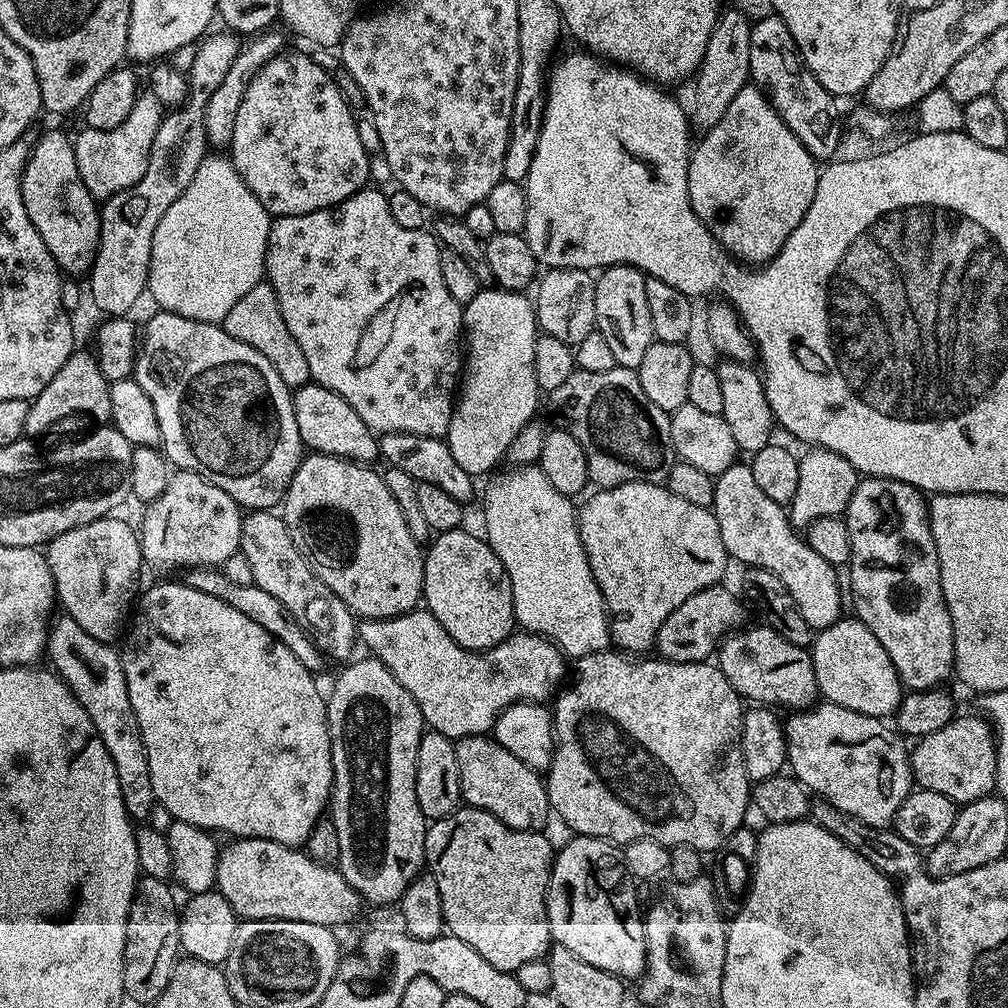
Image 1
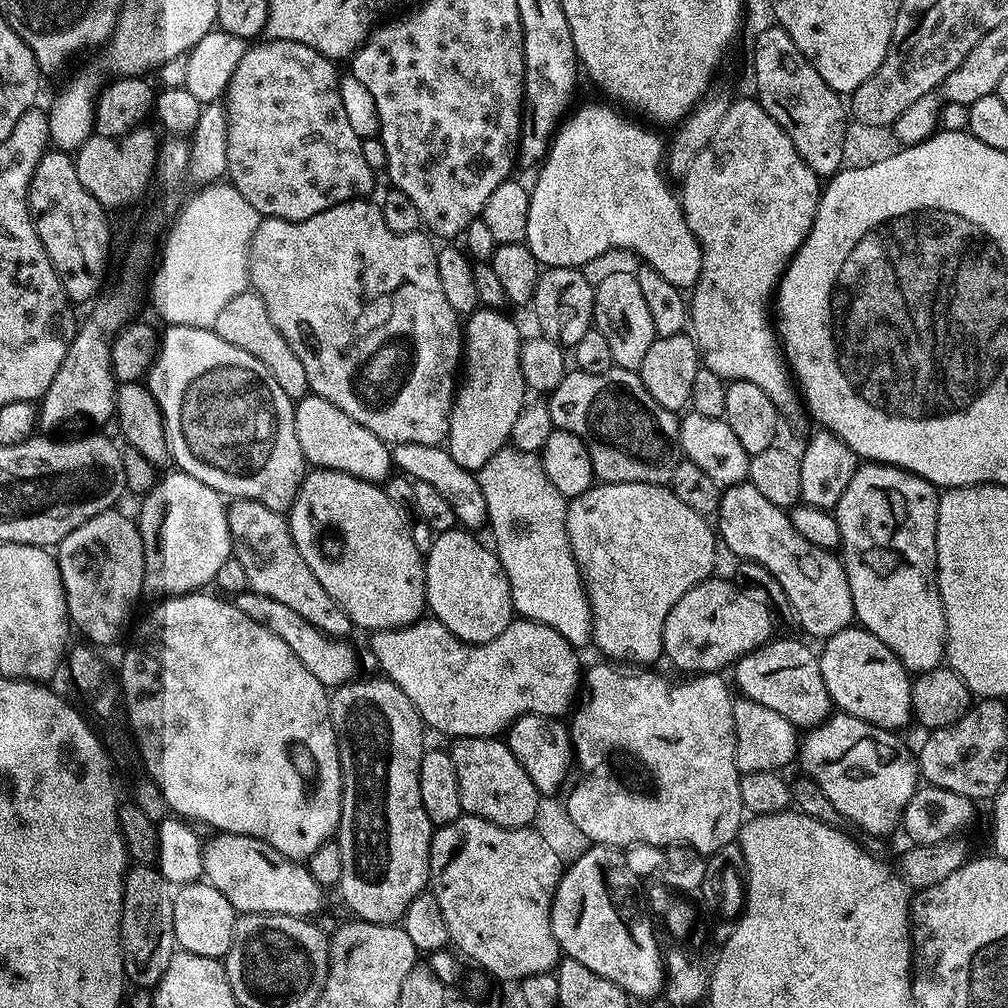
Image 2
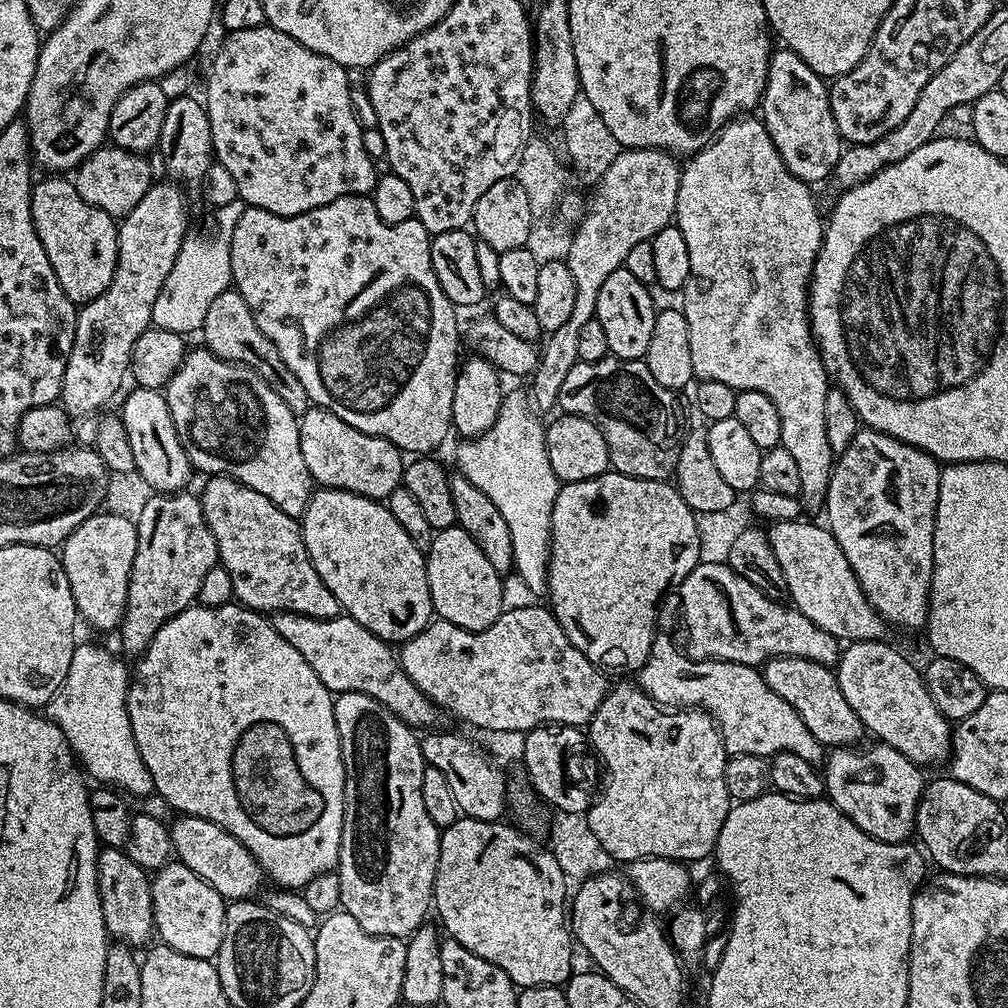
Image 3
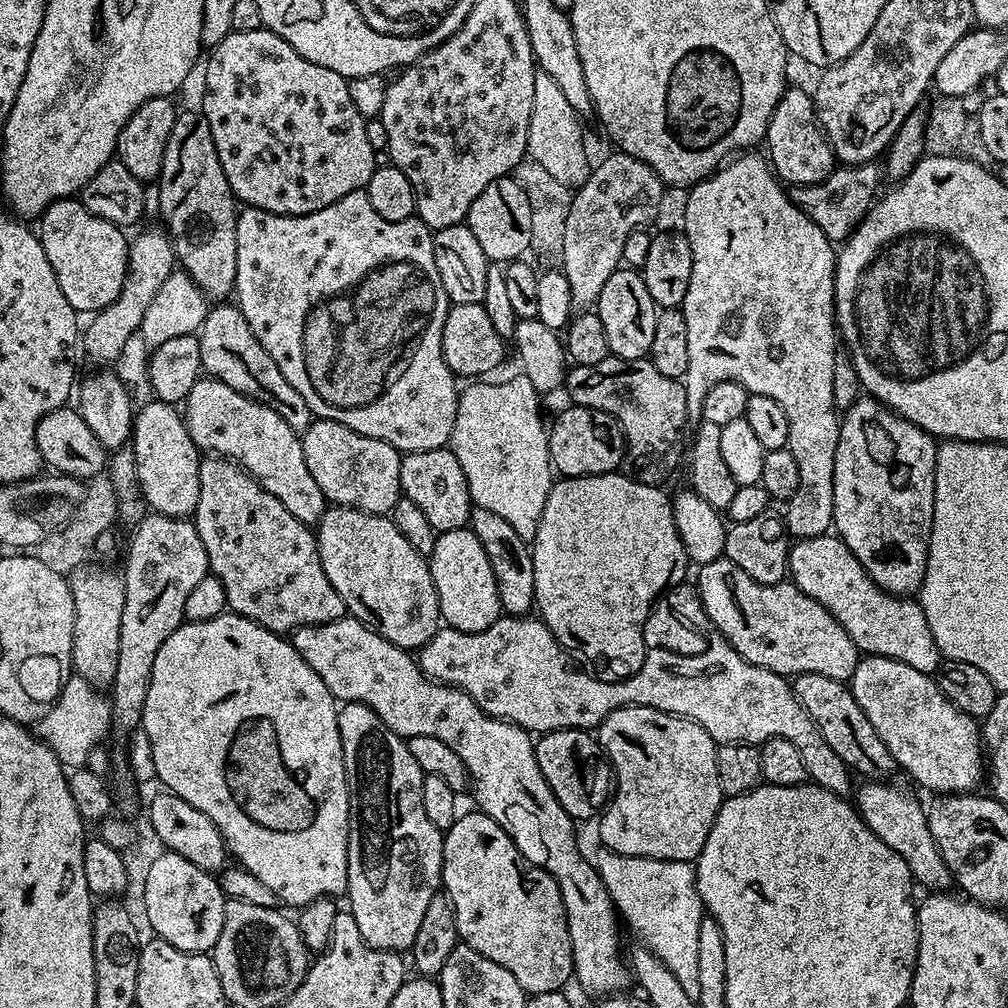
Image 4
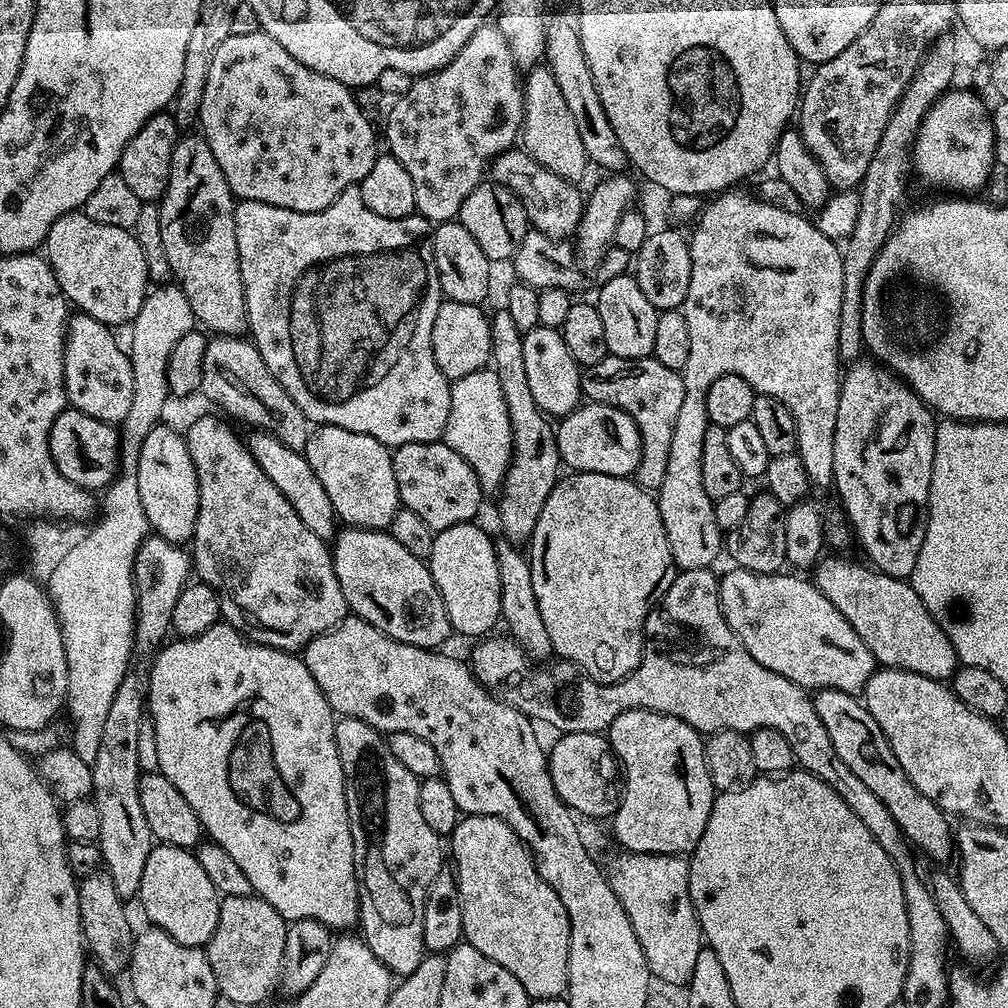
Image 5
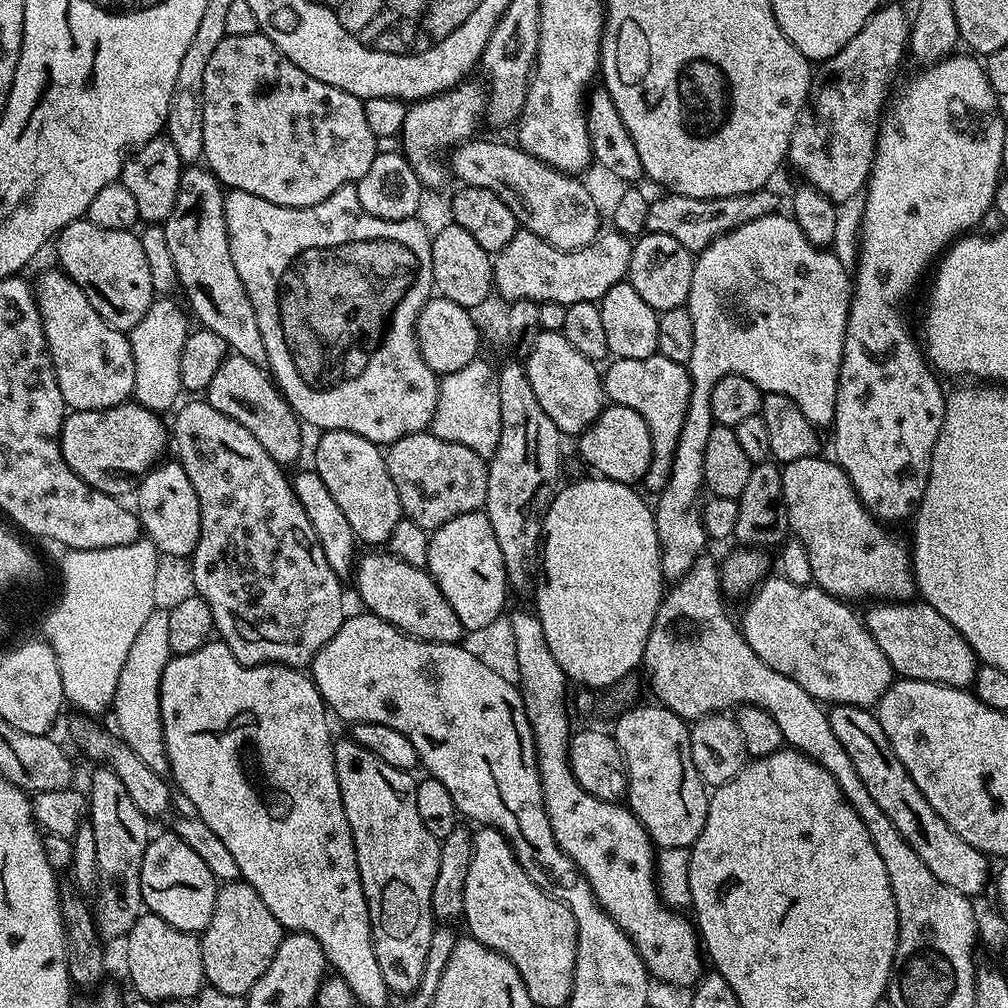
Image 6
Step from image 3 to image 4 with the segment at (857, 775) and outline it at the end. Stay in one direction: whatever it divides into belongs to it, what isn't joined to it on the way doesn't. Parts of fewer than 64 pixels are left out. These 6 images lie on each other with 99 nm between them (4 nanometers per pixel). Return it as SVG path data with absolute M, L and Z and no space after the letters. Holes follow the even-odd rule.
M864 782L855 789L854 807L860 817L874 830L876 839L884 843L894 856L900 857L908 867L911 879L932 892L942 892L953 887L954 881L934 838L930 834L925 805L916 801L908 788L893 782Z

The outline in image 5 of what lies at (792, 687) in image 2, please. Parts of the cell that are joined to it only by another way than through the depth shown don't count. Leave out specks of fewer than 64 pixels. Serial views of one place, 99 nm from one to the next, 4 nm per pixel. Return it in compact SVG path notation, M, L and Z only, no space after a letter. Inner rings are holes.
M821 688L815 693L818 718L826 726L826 734L830 734L830 742L834 751L860 781L881 800L882 806L890 810L894 822L904 831L905 841L909 845L917 844L932 860L948 860L954 856L954 828L949 817L910 782L906 770L902 770L902 762L894 758L894 750L890 750L890 742L882 734L882 726L874 722L870 710L863 699L851 692Z

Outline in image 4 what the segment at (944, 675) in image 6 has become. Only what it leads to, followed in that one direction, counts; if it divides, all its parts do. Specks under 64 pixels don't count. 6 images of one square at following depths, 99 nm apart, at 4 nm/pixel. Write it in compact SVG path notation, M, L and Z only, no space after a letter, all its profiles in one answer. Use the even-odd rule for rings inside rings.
M829 534L796 540L788 550L788 570L791 583L799 586L802 594L814 598L814 602L826 606L861 653L894 658L929 674L940 667L938 642L930 634L930 622L926 622L919 602L882 591L839 536Z

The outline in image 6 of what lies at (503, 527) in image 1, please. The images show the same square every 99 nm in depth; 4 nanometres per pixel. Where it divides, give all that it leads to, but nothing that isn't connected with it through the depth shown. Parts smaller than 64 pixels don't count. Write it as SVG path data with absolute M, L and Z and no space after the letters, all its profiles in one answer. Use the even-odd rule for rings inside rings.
M477 358L462 366L462 370L454 370L454 374L439 377L438 406L432 419L432 431L435 436L446 442L458 442L462 446L470 446L474 454L490 458L498 450L498 438L502 434L502 410L498 407L497 369L491 368L484 358Z

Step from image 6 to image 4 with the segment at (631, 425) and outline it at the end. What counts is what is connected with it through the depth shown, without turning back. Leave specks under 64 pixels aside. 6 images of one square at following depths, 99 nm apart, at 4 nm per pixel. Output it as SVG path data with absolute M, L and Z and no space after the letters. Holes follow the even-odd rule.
M568 406L568 409L557 418L556 421L551 421L548 428L548 449L550 450L550 458L552 459L552 467L561 477L567 478L570 476L603 476L606 472L616 472L617 469L625 463L626 457L624 454L624 435L620 429L620 423L610 414L606 414L602 410L594 410L593 408L581 408L579 406Z

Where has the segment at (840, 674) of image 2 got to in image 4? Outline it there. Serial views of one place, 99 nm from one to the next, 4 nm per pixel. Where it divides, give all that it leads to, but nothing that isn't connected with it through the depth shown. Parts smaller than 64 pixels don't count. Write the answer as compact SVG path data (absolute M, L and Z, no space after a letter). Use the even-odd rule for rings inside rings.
M865 655L856 664L850 681L850 687L858 706L862 706L862 714L870 718L870 726L878 730L878 738L886 742L886 750L896 759L901 769L908 771L912 780L917 780L932 794L949 792L972 792L986 776L986 753L982 747L982 728L973 717L958 710L954 702L942 694L935 679L927 672L914 670L914 666L906 666L906 662L898 662L894 658Z

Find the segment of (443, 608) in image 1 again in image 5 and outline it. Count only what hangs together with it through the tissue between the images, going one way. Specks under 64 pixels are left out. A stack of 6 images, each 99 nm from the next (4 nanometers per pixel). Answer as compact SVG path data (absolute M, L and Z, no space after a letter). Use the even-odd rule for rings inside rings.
M469 522L437 532L434 550L430 550L426 563L442 594L453 633L484 638L495 629L495 624L501 623L500 583L493 537L488 537L478 525Z

